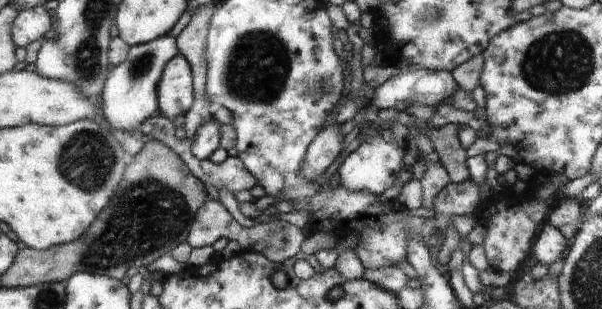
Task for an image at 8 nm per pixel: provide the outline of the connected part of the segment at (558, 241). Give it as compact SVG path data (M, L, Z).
M547 222L540 226L531 247L530 255L536 257L537 263L552 265L554 261L564 257L568 249L568 240L559 229Z

